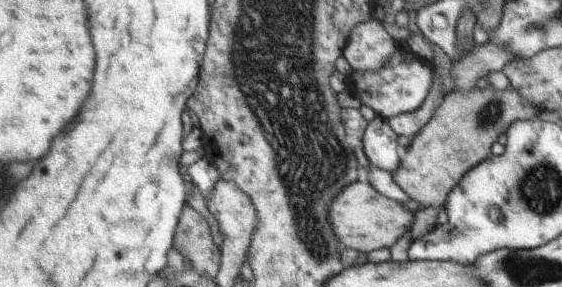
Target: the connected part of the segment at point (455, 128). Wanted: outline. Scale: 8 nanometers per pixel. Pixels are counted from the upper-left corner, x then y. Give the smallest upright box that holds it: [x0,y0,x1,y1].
[391,87,543,208]

